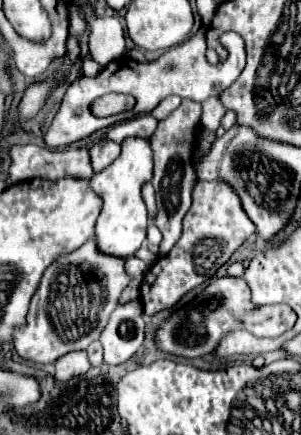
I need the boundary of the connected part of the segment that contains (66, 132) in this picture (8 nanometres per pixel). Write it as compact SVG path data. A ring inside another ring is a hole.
M202 27L195 36L191 36L189 40L185 40L179 46L173 46L169 52L165 52L155 62L141 64L141 62L135 62L135 60L131 60L127 56L121 56L121 58L109 62L97 76L88 77L83 75L71 82L65 96L63 96L59 112L53 118L53 124L49 126L49 130L45 134L45 144L49 148L67 146L71 142L77 142L81 138L91 136L95 130L113 126L117 122L129 120L129 118L139 116L139 114L149 114L163 98L173 96L173 94L179 96L179 98L195 100L195 102L203 102L203 100L207 100L211 96L219 96L219 92L229 88L245 68L245 42L243 42L241 36L233 31L223 33L219 41L227 49L228 57L223 64L219 62L217 66L213 66L213 64L209 64L205 60L207 51L205 33L206 29ZM224 41L226 41L226 45L224 45ZM107 92L131 94L131 96L135 96L137 104L129 112L121 112L121 114L107 116L107 118L97 118L97 116L93 116L89 112L89 104L95 98L99 98L99 96L103 96Z

